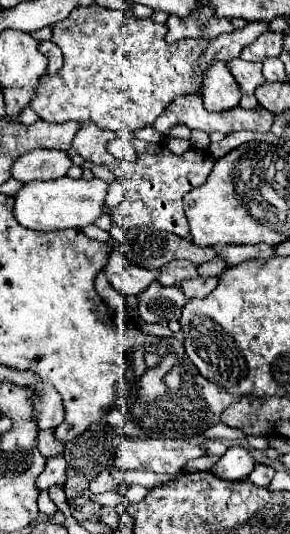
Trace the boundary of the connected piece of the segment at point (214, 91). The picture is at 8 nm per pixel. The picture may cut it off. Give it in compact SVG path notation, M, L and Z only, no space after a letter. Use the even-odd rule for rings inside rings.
M213 63L203 87L203 105L207 111L229 111L239 105L241 87L225 63Z

